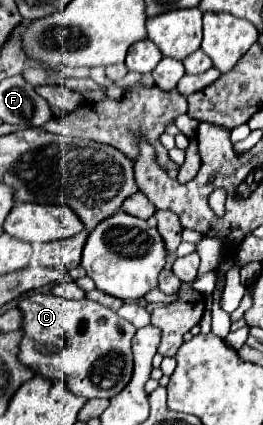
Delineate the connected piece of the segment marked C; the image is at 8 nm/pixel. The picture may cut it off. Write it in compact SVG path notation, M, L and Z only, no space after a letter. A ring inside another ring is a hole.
M33 294L19 304L25 336L19 344L19 360L39 376L61 380L67 388L91 398L113 398L133 376L131 340L137 328L113 310L93 300L65 300L53 294ZM97 364L97 368L95 368Z

